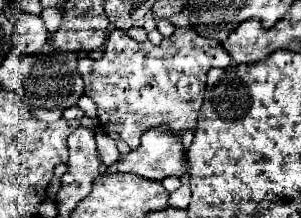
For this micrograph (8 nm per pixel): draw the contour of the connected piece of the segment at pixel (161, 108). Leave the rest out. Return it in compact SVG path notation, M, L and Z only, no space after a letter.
M177 28L159 46L151 42L139 44L125 36L123 30L115 30L105 42L103 58L91 60L89 56L81 56L77 60L77 72L83 78L85 96L97 104L101 128L105 132L119 132L121 140L135 150L147 128L167 124L177 136L195 128L197 114L203 106L207 72L211 68L227 68L229 64L231 58L225 48L221 44L205 46L205 38L193 28Z

